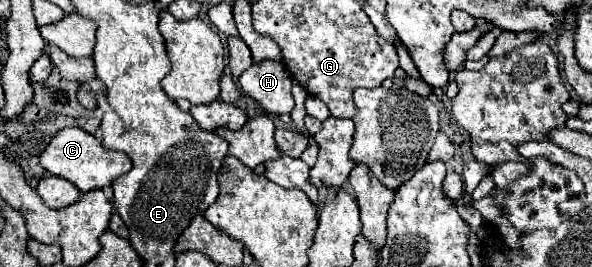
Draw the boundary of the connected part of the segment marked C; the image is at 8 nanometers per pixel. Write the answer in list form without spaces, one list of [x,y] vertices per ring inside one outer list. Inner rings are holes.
[[[62,128],[60,132],[56,132],[56,136],[50,140],[46,150],[42,152],[40,164],[48,174],[70,180],[82,192],[110,186],[114,178],[126,174],[132,168],[130,158],[126,158],[120,152],[106,150],[100,144],[100,140],[96,140],[92,134],[84,132],[82,128]]]

